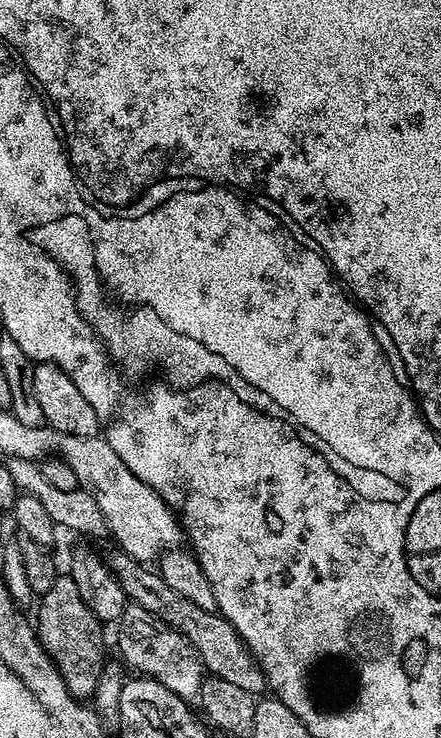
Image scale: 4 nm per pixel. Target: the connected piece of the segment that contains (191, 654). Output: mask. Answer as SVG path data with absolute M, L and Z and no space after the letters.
M129 603L115 628L116 644L120 647L119 659L133 673L162 682L166 690L174 690L174 694L183 700L192 702L199 697L206 679L206 669L198 650L186 637L166 626L166 622L154 618L150 610L142 610L142 606L134 603Z

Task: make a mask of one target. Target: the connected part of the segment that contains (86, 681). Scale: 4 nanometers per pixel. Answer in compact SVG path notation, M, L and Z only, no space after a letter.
M57 575L54 586L42 593L39 600L40 609L36 612L34 627L40 645L54 662L58 674L62 674L75 700L84 702L95 697L98 678L106 663L104 632L100 629L103 628L102 621L86 602L82 602L82 594L78 594L78 586L74 586L71 575Z

